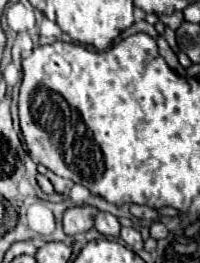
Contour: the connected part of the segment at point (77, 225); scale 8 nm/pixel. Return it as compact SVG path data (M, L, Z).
M73 206L63 214L63 230L67 236L75 236L93 228L93 220L97 216L97 208L93 206Z

